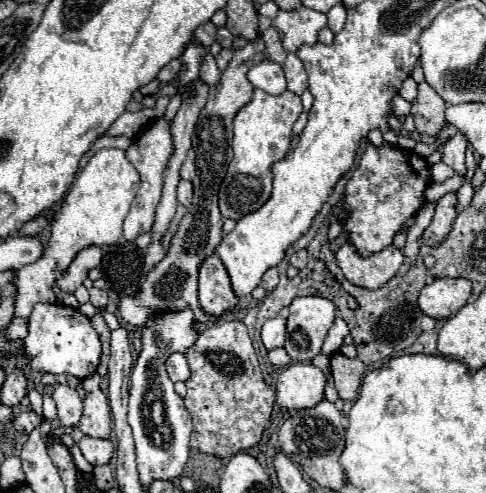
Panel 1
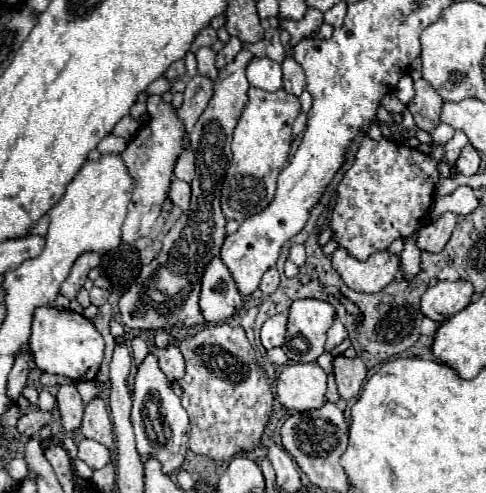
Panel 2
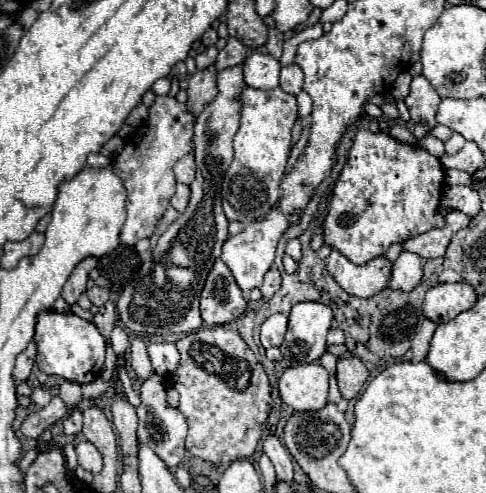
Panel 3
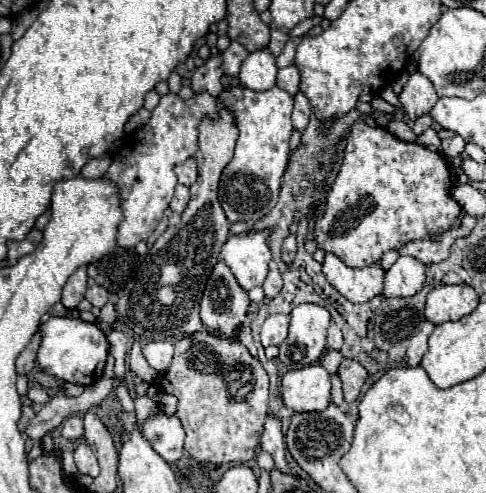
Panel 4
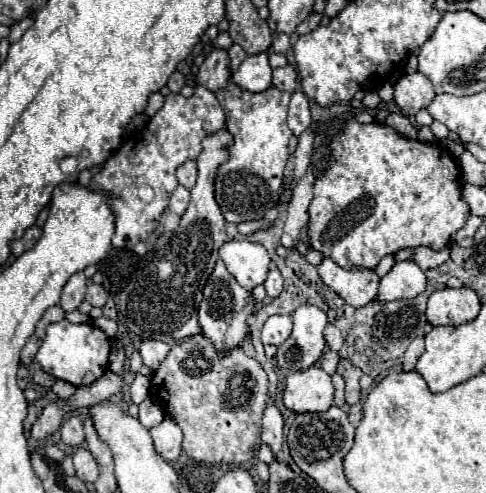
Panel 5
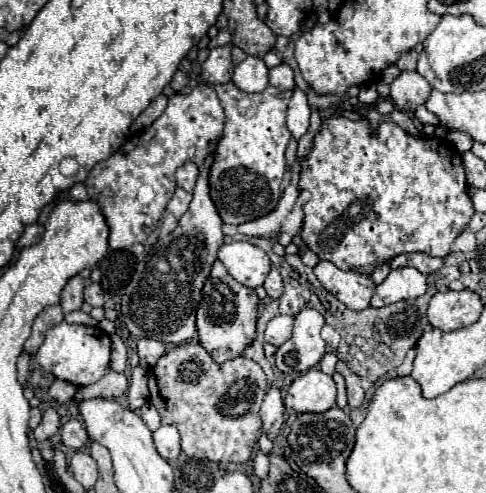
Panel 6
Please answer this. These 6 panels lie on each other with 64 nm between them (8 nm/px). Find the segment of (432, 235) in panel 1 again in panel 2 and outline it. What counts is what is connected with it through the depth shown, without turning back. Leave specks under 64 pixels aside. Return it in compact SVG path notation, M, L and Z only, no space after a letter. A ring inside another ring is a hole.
M444 212L434 222L424 226L418 234L418 242L416 242L418 248L426 250L426 252L440 252L444 248L444 244L450 240L450 236L456 228L456 220L460 220L456 214Z

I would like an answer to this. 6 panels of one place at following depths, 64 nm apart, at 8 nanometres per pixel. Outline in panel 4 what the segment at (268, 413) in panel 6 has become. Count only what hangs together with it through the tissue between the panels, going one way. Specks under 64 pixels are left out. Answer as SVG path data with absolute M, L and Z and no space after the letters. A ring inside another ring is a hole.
M268 416L268 418L266 418L266 424L264 424L264 432L262 432L260 444L262 444L262 450L268 452L268 454L274 458L276 470L288 474L288 472L290 472L290 466L288 466L288 462L286 462L284 434L282 434L280 422L278 422L274 416Z

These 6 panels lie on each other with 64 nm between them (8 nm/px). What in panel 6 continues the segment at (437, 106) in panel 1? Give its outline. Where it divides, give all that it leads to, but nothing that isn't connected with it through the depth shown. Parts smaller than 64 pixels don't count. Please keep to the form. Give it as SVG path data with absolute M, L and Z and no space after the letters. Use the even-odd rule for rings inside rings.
M402 72L390 86L390 98L404 112L414 112L420 104L426 104L430 92L430 82L418 72Z

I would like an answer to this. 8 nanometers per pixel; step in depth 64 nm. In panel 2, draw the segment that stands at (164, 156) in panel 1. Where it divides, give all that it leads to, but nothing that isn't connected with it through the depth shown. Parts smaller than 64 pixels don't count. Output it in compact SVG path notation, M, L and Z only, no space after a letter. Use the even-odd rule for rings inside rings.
M148 96L146 106L150 112L150 122L148 122L146 130L142 128L138 132L138 136L132 138L128 142L128 148L122 152L122 160L126 162L130 176L136 180L132 202L128 206L128 216L122 226L122 240L128 244L134 244L138 238L150 234L152 226L156 224L156 220L160 216L164 196L172 184L174 164L176 164L178 156L182 154L180 132L184 132L184 128L180 128L180 120L176 120L176 110L170 104L162 102L160 96Z

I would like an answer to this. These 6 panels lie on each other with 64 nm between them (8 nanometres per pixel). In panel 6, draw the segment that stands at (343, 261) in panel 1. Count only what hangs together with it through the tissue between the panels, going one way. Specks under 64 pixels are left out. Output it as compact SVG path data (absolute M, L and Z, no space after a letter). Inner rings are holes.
M320 260L314 268L314 274L320 284L324 284L324 288L330 290L350 310L364 310L370 306L370 298L376 288L372 276L352 270L344 272L328 260Z

